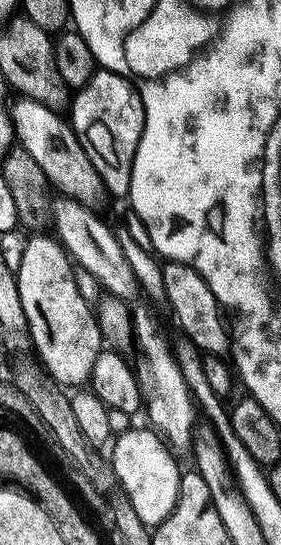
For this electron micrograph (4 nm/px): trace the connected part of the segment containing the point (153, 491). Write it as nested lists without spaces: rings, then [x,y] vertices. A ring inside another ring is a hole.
[[[130,428],[127,432],[116,435],[111,446],[112,450],[112,477],[121,481],[120,489],[129,498],[139,520],[148,528],[160,526],[175,508],[179,480],[183,473],[182,467],[177,467],[177,462],[173,459],[171,454],[173,452],[166,446],[161,436],[149,428],[146,430]]]

